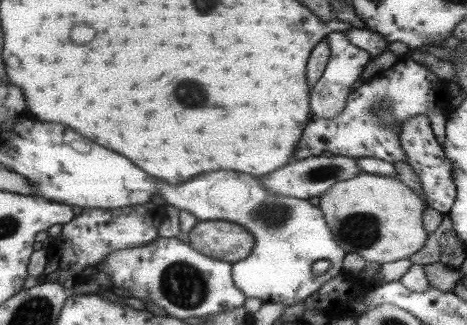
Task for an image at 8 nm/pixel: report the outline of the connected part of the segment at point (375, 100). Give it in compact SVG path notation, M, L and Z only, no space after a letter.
M407 56L407 61L397 61L397 65L393 65L393 69L383 70L383 77L374 75L363 85L357 88L357 91L349 93L349 98L345 103L345 109L333 117L333 119L321 119L321 117L313 117L313 123L309 123L309 131L305 131L305 139L301 139L301 151L297 151L297 159L309 158L311 155L323 155L325 151L331 155L343 155L347 158L374 158L385 161L389 164L405 163L405 149L401 144L401 122L415 115L425 115L431 120L432 130L435 132L437 142L441 146L445 145L445 111L447 111L447 84L439 78L435 73L430 71L423 64L419 64Z

